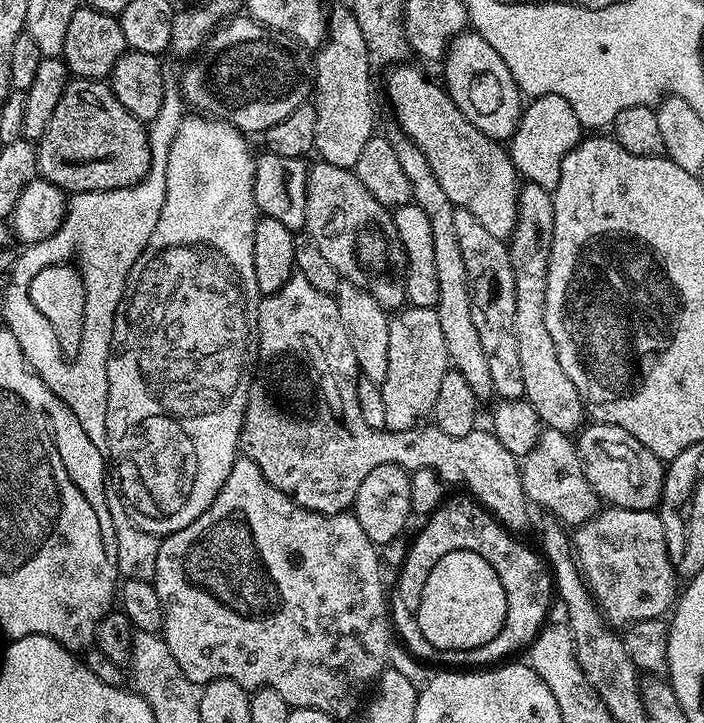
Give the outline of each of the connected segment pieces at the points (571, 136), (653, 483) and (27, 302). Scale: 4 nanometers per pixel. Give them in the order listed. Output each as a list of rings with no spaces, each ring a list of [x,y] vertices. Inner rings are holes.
[[[542,94],[531,97],[523,105],[520,121],[507,149],[517,173],[527,183],[554,190],[558,186],[562,158],[566,158],[566,154],[575,144],[579,144],[581,139],[582,126],[570,102],[566,102],[566,98],[558,94]]]
[[[592,422],[579,433],[578,447],[584,473],[605,505],[643,512],[659,505],[664,489],[665,465],[653,452],[646,450],[634,434],[626,434],[626,430],[617,424]]]
[[[149,123],[148,141],[152,151],[152,169],[143,180],[129,188],[115,188],[105,192],[78,192],[69,199],[68,213],[50,238],[37,244],[29,244],[24,253],[15,257],[7,277],[8,289],[4,292],[3,323],[18,338],[22,354],[28,359],[32,371],[37,372],[42,382],[78,418],[78,426],[86,430],[86,438],[94,442],[99,452],[107,453],[106,402],[108,401],[108,349],[112,343],[112,327],[120,299],[124,296],[124,283],[128,272],[142,254],[158,218],[162,214],[162,202],[166,202],[166,162],[170,146],[176,137],[171,125],[158,135],[158,124]],[[70,254],[74,258],[74,276],[80,282],[79,297],[82,298],[82,314],[86,316],[84,338],[78,338],[74,352],[58,356],[54,344],[54,324],[42,314],[39,303],[32,300],[36,288],[34,272],[40,266],[60,264],[60,258]]]

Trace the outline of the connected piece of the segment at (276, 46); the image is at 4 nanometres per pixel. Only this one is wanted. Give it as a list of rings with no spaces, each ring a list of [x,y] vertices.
[[[247,14],[235,16],[205,40],[180,80],[180,92],[193,113],[226,120],[245,134],[262,134],[313,95],[314,56],[286,33],[264,28]]]

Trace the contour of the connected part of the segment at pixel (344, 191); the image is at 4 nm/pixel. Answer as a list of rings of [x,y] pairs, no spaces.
[[[323,162],[313,163],[308,169],[308,189],[306,190],[306,222],[304,223],[307,239],[313,240],[322,250],[322,255],[330,261],[330,266],[355,288],[366,290],[385,310],[399,310],[405,307],[404,277],[402,264],[398,259],[398,241],[396,227],[392,221],[392,212],[362,182],[355,171],[342,166],[330,166]]]

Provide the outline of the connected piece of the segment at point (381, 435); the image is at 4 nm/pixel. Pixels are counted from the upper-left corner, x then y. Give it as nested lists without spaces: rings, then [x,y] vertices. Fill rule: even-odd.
[[[321,292],[320,300],[320,340],[292,340],[288,348],[272,348],[264,344],[264,356],[258,360],[252,389],[246,402],[244,421],[240,431],[239,451],[256,463],[258,470],[282,494],[289,496],[298,506],[323,516],[333,516],[351,509],[356,502],[358,486],[366,479],[366,474],[374,466],[400,465],[403,460],[437,460],[442,455],[439,435],[415,436],[415,431],[391,432],[366,426],[362,410],[358,407],[358,386],[360,367],[356,365],[354,350],[346,326],[342,326],[342,314],[338,314],[335,295]]]

